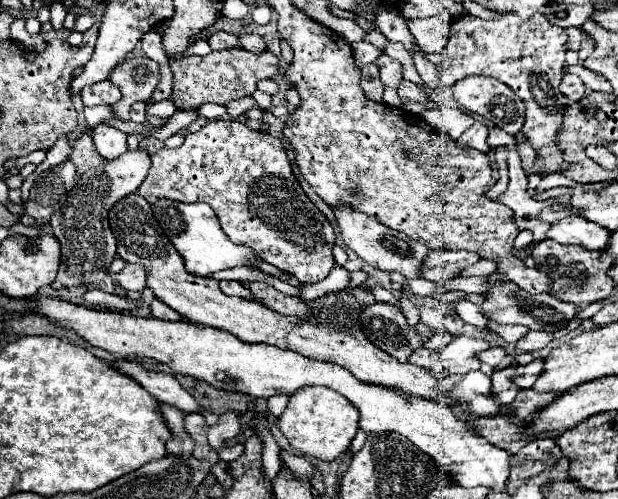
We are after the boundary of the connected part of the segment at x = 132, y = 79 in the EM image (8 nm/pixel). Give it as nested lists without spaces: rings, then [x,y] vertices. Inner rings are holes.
[[[127,58],[123,60],[117,68],[113,68],[113,72],[109,74],[109,80],[113,80],[113,84],[121,90],[123,98],[113,104],[113,114],[123,122],[129,122],[129,108],[133,102],[149,102],[153,96],[153,90],[159,82],[159,66],[145,58]]]

